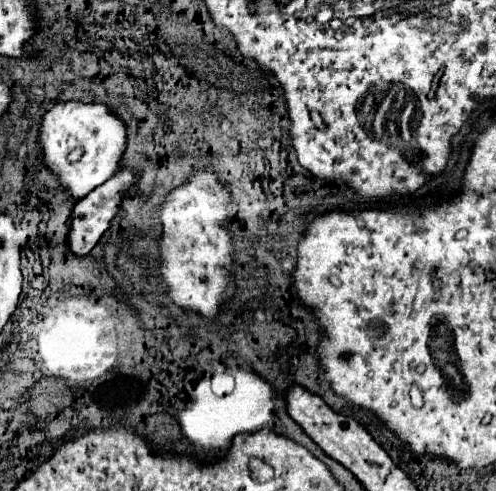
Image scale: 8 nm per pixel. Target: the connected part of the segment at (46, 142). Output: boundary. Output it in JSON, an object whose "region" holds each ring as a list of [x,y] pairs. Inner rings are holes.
{"region":[[[57,102],[43,116],[39,142],[45,156],[43,158],[45,166],[61,178],[61,184],[75,198],[83,198],[117,172],[123,152],[127,148],[127,126],[103,102],[97,102],[97,104]],[[75,148],[81,148],[83,154],[77,162],[69,162],[69,152]]]}

